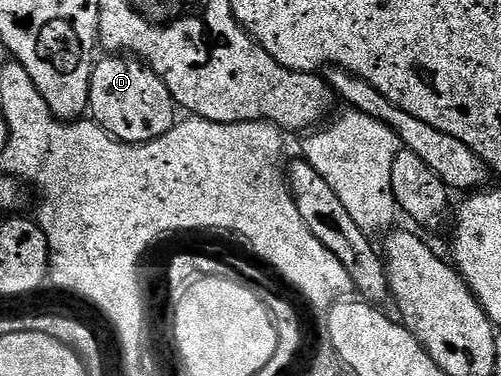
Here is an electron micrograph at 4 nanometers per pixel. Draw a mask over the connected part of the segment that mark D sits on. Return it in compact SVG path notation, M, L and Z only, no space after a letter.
M106 55L99 60L92 71L90 80L90 108L89 116L105 133L129 145L143 145L152 139L160 139L160 135L167 133L176 124L176 106L168 87L147 67L145 61L139 61L133 55Z

